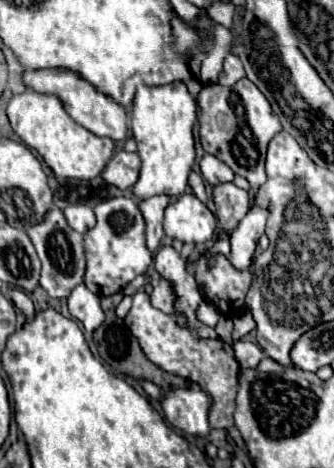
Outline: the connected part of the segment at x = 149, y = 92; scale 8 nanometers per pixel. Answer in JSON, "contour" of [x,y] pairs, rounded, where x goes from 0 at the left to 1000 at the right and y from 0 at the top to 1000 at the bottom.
{"contour":[[[554,175],[488,184],[422,179],[410,188],[392,226],[392,286],[410,303],[410,325],[422,338],[416,385],[398,397],[398,410],[416,423],[446,423],[464,415],[530,419],[560,406],[560,376],[584,350],[584,256],[590,222],[566,201]]]}

